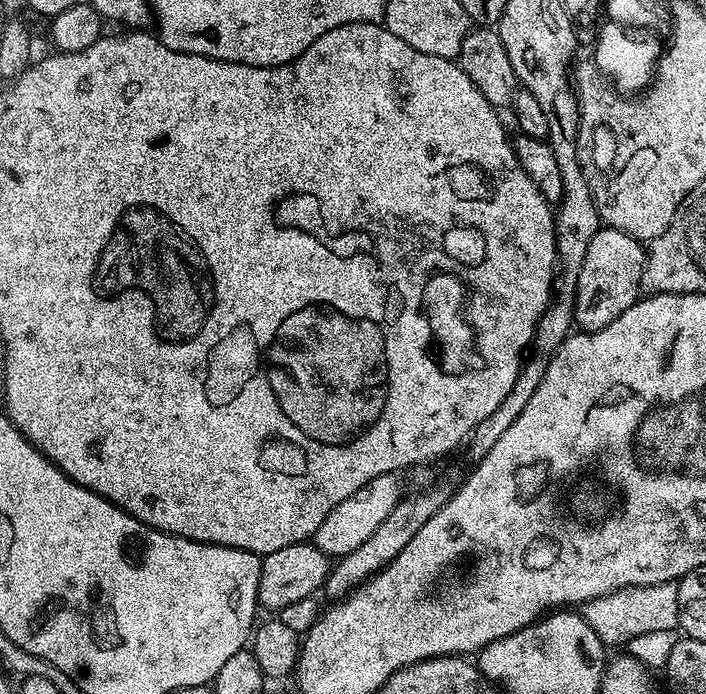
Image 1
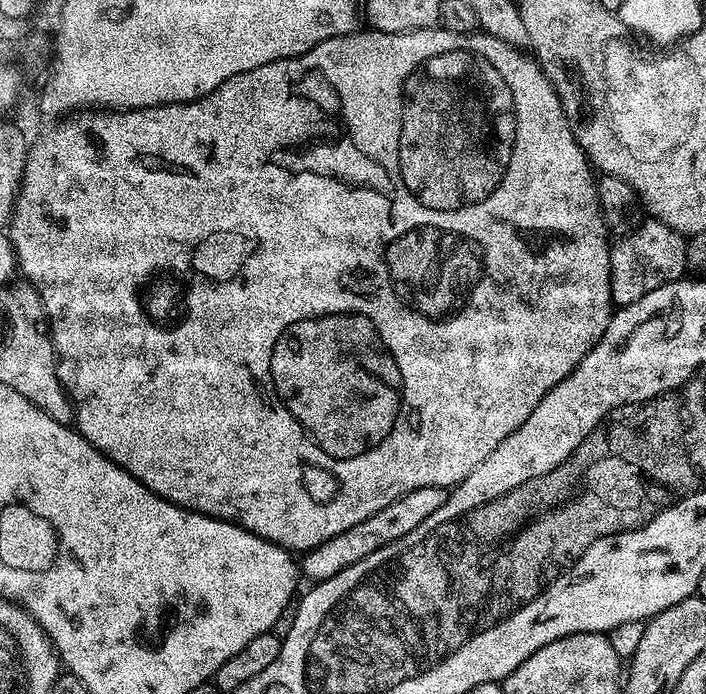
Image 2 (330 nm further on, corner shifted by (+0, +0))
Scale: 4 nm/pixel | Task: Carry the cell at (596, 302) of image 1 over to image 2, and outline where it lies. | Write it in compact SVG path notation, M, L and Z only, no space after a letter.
M645 219L631 232L621 235L612 249L612 302L623 306L638 302L650 290L681 279L688 268L688 240L684 233L666 226L661 220Z

